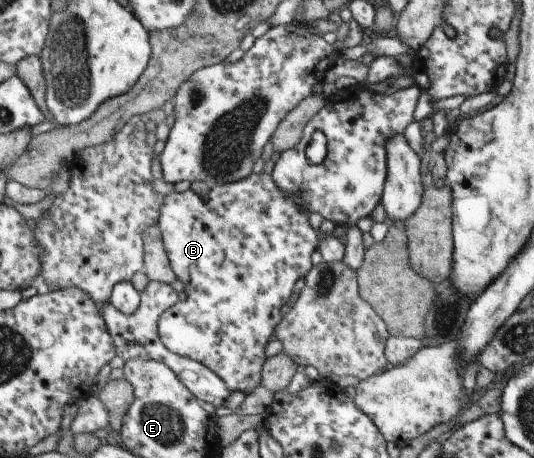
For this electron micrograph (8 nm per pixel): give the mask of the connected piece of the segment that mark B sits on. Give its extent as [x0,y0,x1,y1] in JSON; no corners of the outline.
[158,171,320,395]

